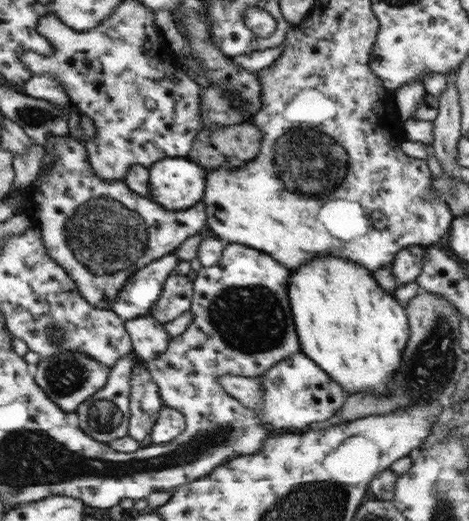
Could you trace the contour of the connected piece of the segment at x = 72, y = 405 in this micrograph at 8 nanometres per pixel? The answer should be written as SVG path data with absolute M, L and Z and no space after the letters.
M64 351L56 356L43 357L43 361L34 368L38 384L46 390L54 402L74 416L82 404L106 388L112 371L113 368L110 366L80 351Z

